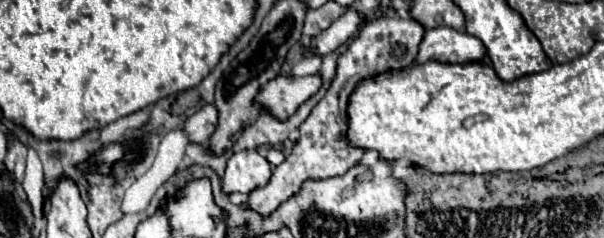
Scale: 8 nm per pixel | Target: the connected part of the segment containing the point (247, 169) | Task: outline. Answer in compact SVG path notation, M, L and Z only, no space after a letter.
M242 150L232 154L226 166L226 174L222 178L222 190L226 194L242 192L250 194L256 188L268 184L272 168L264 156L256 150Z

